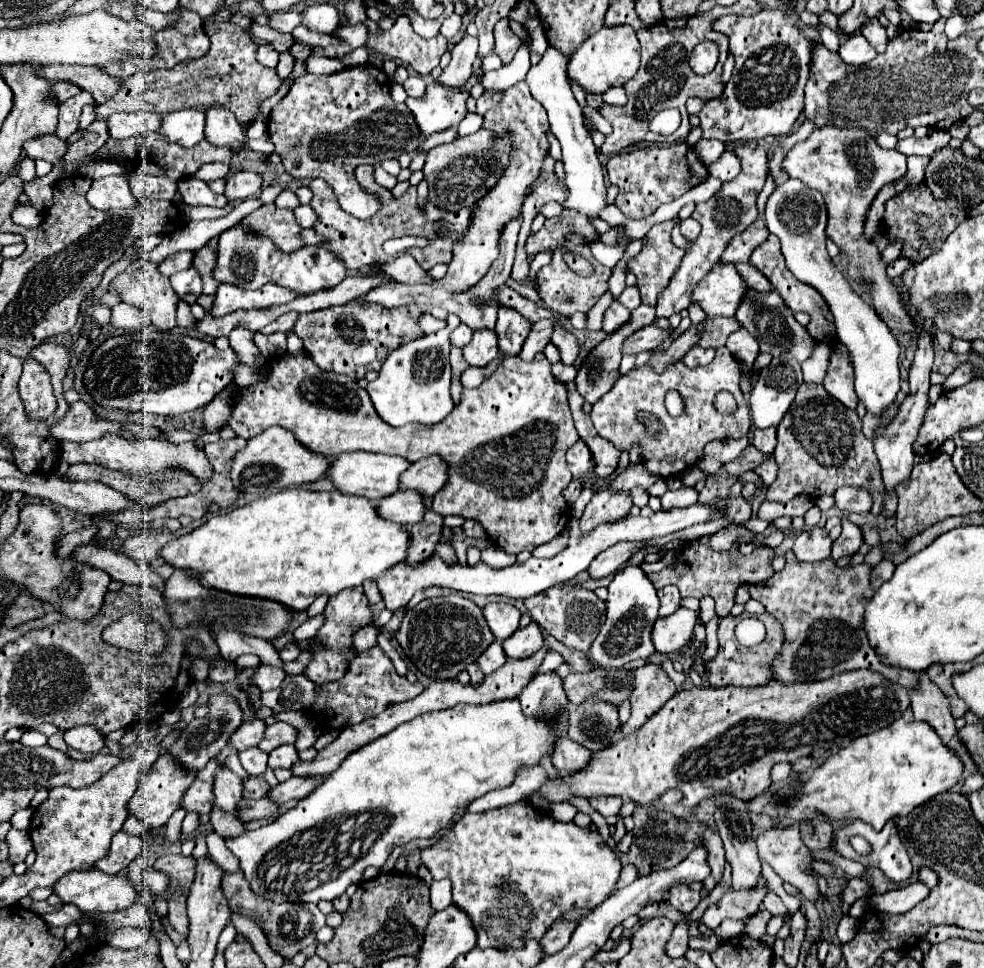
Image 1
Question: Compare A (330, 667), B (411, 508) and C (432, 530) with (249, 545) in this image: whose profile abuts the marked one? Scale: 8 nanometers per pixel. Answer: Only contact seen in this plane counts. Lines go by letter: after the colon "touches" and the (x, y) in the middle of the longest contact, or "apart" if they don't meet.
A: touches (345, 588)
B: touches (389, 518)
C: touches (409, 543)

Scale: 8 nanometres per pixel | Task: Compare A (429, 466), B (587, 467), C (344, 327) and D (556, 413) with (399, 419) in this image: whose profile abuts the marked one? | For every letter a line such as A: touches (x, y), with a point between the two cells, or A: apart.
A: apart
B: apart
C: touches (398, 347)
D: touches (404, 423)

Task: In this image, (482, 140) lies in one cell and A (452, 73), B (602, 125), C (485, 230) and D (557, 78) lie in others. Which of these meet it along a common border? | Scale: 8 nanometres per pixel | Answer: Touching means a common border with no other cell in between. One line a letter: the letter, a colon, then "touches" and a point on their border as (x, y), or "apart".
A: apart
B: apart
C: touches (504, 167)
D: apart

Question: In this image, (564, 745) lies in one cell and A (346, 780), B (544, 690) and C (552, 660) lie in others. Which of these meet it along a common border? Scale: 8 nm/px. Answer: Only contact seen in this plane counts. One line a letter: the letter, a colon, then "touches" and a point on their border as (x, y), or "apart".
A: touches (555, 744)
B: apart
C: apart

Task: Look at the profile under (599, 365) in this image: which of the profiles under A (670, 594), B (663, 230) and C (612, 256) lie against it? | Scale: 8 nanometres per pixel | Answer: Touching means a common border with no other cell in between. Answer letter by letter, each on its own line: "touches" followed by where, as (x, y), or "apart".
A: apart
B: touches (648, 305)
C: apart

